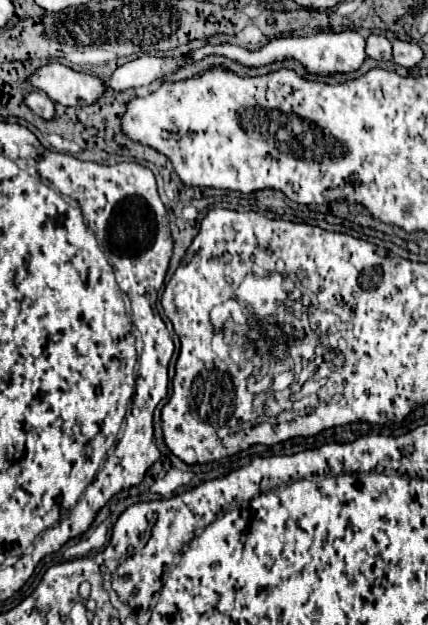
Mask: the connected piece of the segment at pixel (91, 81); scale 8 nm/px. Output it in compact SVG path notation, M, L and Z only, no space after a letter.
M59 62L37 68L27 82L63 106L87 106L103 94L103 82L95 76L75 72Z

